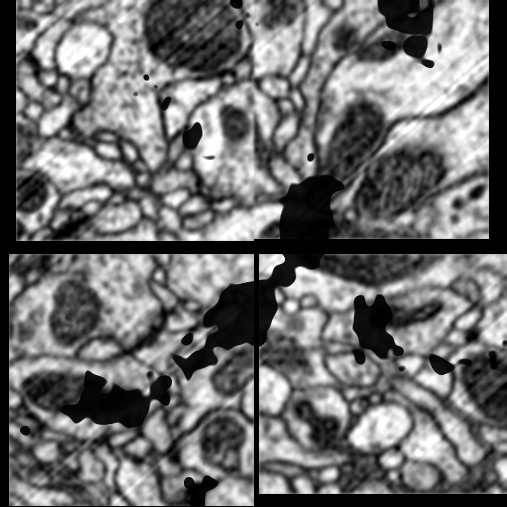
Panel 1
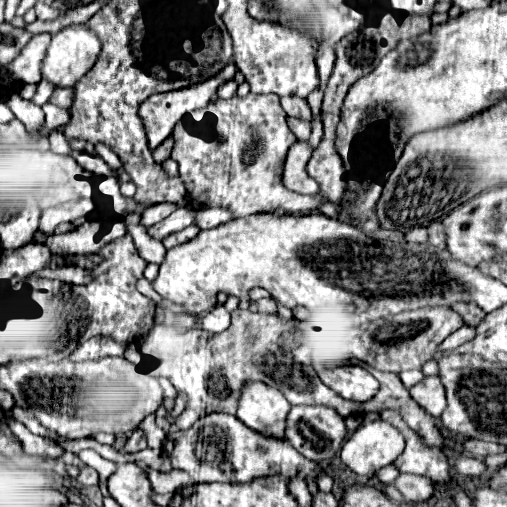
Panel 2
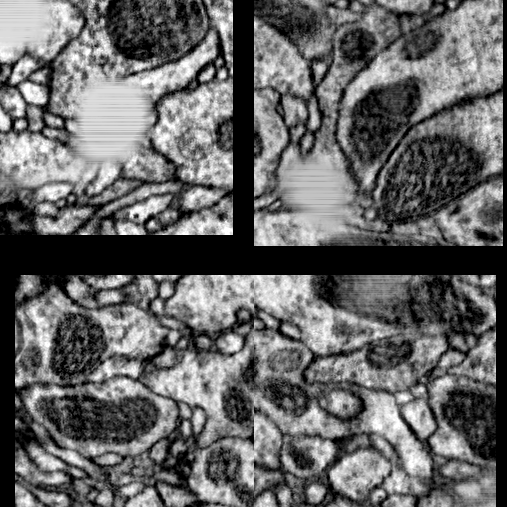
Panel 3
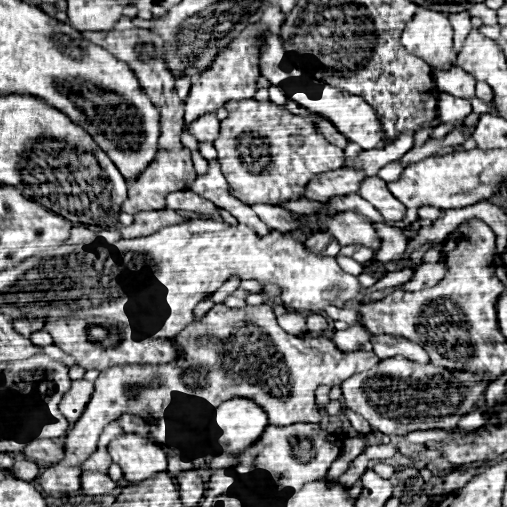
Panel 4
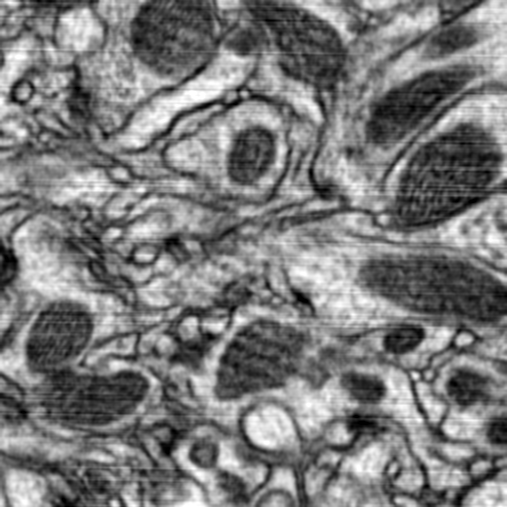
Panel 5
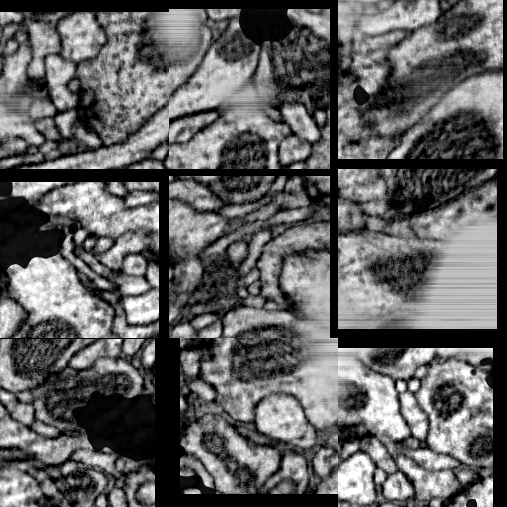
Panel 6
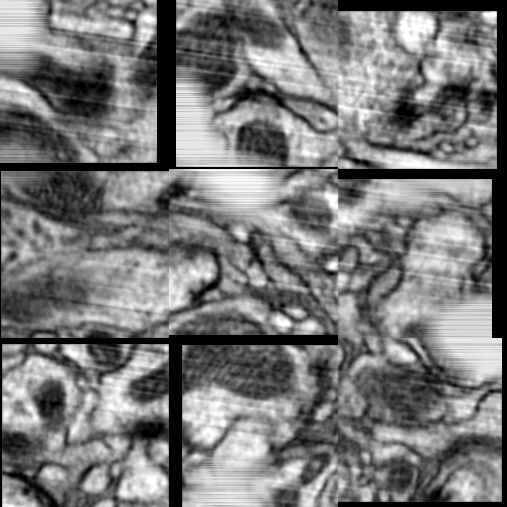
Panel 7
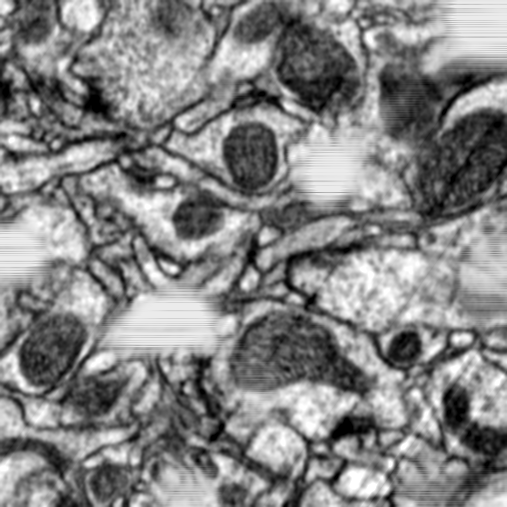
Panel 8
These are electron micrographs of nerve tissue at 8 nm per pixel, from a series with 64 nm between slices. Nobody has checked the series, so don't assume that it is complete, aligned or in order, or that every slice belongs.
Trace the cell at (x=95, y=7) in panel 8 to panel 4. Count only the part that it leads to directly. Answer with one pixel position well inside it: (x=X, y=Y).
(x=429, y=37)

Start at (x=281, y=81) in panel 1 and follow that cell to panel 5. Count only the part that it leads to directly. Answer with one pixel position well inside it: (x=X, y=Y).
(x=302, y=136)

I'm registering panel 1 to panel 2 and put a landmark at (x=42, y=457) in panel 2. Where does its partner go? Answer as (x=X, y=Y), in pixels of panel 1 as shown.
(x=50, y=456)

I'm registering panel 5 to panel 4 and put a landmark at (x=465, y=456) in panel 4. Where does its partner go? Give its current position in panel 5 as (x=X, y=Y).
(x=41, y=456)

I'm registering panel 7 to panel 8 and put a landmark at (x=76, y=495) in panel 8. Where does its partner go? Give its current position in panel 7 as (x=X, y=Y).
(x=425, y=489)

